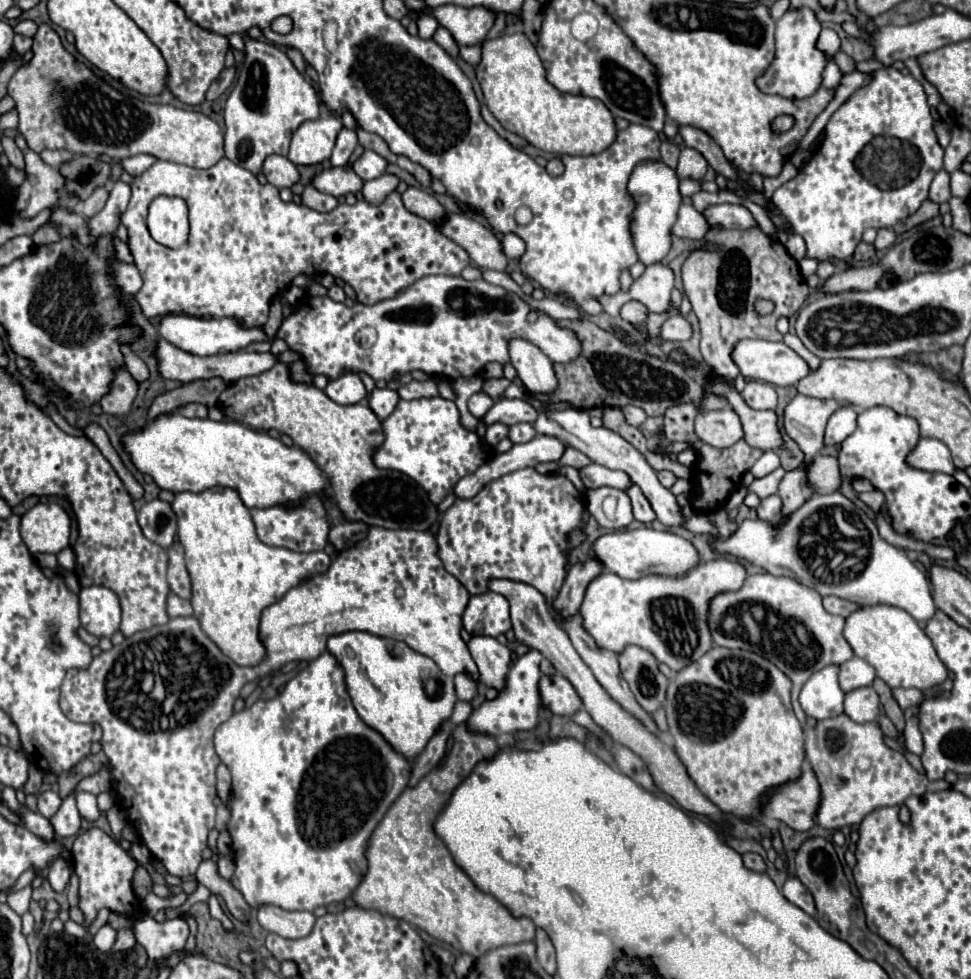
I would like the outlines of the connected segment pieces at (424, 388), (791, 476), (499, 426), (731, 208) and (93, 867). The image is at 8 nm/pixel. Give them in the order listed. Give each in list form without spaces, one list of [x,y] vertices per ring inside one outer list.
[[[430,378],[426,382],[420,382],[420,380],[412,380],[404,386],[400,386],[396,390],[400,394],[402,400],[416,400],[416,398],[424,398],[424,396],[438,396],[438,388],[436,388],[436,382]]]
[[[804,466],[794,472],[786,472],[784,480],[780,482],[778,494],[784,502],[782,516],[788,516],[788,512],[794,512],[796,508],[800,508],[800,504],[804,504],[804,500],[812,494],[810,488],[804,488]]]
[[[494,422],[494,424],[488,426],[484,438],[486,438],[486,442],[488,442],[490,446],[496,446],[504,436],[508,436],[508,426],[502,424],[502,422]]]
[[[716,204],[708,206],[704,210],[704,216],[710,226],[722,224],[724,228],[738,228],[738,230],[748,230],[758,226],[752,212],[742,206],[742,204]]]
[[[90,828],[82,832],[74,840],[72,860],[74,860],[74,872],[80,878],[80,904],[78,906],[86,916],[86,922],[84,922],[86,926],[92,924],[100,908],[110,908],[112,912],[128,914],[128,916],[140,914],[138,900],[132,892],[132,876],[138,864],[106,832],[102,832],[100,828]]]

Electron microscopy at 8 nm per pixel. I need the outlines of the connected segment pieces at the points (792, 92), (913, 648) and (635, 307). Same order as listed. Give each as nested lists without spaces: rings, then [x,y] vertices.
[[[800,8],[794,12],[786,12],[776,22],[776,54],[768,70],[756,78],[756,86],[764,94],[780,94],[790,100],[802,100],[816,94],[816,90],[822,84],[822,72],[828,64],[828,58],[822,50],[816,48],[818,36],[820,36],[820,22],[816,20],[816,14],[810,8]]]
[[[890,604],[862,606],[846,616],[844,638],[852,646],[854,654],[876,668],[876,676],[890,688],[932,688],[948,678],[946,666],[936,656],[932,642],[916,624],[916,620],[902,608]]]
[[[630,300],[622,306],[620,316],[630,324],[644,324],[648,320],[648,308],[644,308],[644,304],[640,304],[636,300]]]

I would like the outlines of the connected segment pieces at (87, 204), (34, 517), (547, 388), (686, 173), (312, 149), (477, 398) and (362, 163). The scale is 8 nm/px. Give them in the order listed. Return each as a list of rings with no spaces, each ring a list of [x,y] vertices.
[[[96,188],[96,192],[82,202],[82,214],[86,218],[92,218],[94,214],[98,214],[104,208],[104,202],[108,198],[108,190],[106,188]]]
[[[36,504],[20,520],[20,534],[32,554],[58,554],[68,546],[70,518],[58,504]]]
[[[524,338],[508,340],[510,362],[522,378],[528,392],[552,392],[558,380],[548,356]]]
[[[682,148],[680,160],[676,166],[676,172],[680,178],[702,180],[706,174],[706,168],[708,168],[708,162],[704,160],[704,156],[700,156],[700,152],[696,152],[694,148]]]
[[[336,114],[320,116],[316,120],[306,120],[292,134],[288,158],[294,164],[318,164],[328,160],[332,154],[332,144],[342,130],[342,120]]]
[[[476,392],[468,400],[468,408],[470,408],[471,414],[478,419],[482,418],[493,404],[494,400],[488,394],[484,394],[484,392]]]
[[[364,150],[364,154],[354,162],[354,172],[362,180],[374,180],[384,174],[386,166],[388,166],[388,162],[380,154],[376,154],[372,150]]]

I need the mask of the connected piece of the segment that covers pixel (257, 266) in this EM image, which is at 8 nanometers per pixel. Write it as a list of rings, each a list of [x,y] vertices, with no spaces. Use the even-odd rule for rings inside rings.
[[[220,158],[206,170],[156,160],[154,166],[134,178],[132,198],[126,212],[120,216],[120,222],[128,228],[128,248],[134,258],[134,266],[138,268],[144,282],[134,298],[146,318],[166,314],[234,318],[240,322],[240,326],[254,328],[266,324],[270,302],[284,290],[288,290],[292,278],[300,274],[314,276],[316,270],[328,272],[334,278],[350,284],[358,294],[358,302],[378,304],[382,300],[394,298],[424,276],[458,276],[462,268],[470,264],[470,256],[464,252],[464,248],[440,234],[432,222],[408,212],[398,192],[390,192],[378,206],[360,198],[356,200],[356,204],[338,204],[332,212],[316,212],[304,204],[282,202],[276,186],[260,184],[250,170],[234,164],[228,158]],[[160,194],[178,196],[188,204],[190,236],[182,248],[172,250],[168,246],[162,246],[148,232],[148,206]],[[318,224],[330,224],[334,232],[330,236],[318,238],[314,236],[314,226]]]

